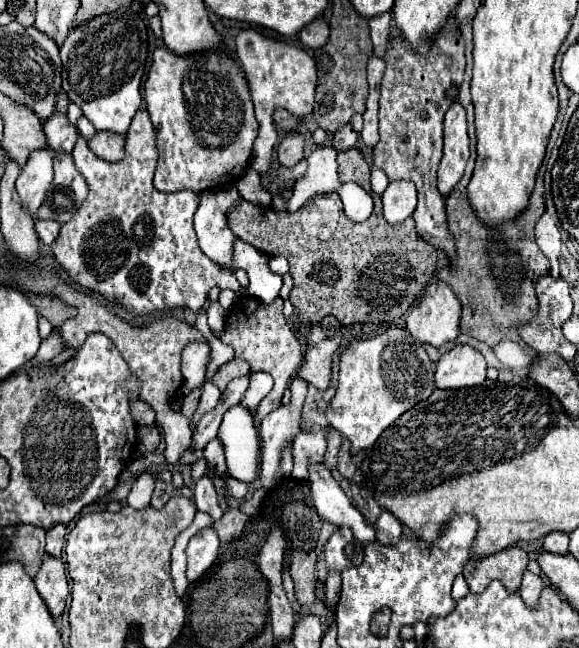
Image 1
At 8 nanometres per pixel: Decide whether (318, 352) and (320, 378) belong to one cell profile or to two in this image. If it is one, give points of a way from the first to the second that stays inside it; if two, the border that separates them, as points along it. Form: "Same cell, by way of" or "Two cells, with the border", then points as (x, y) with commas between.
Same cell, by way of (319, 364)

